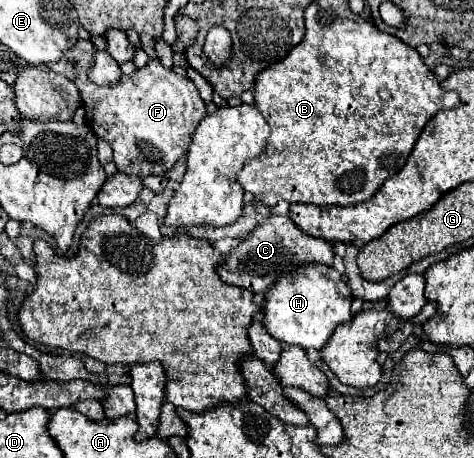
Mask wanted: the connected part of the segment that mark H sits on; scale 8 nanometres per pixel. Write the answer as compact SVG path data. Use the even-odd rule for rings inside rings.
M301 264L297 270L281 276L265 292L263 326L281 344L297 344L301 348L323 348L333 330L351 320L351 290L335 268L325 264Z

